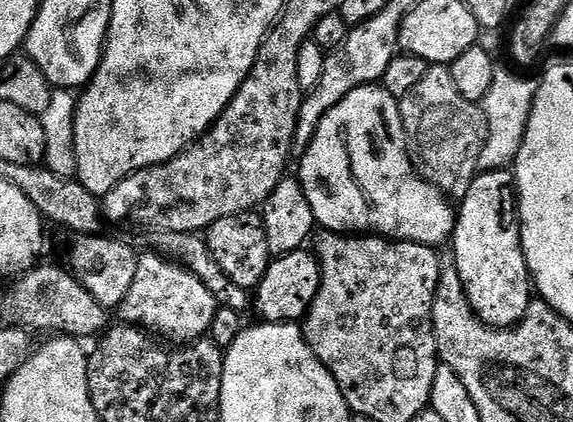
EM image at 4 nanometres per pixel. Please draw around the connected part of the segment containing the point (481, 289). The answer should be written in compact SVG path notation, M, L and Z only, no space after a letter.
M509 168L488 169L479 172L475 177L472 187L468 187L468 191L461 197L456 209L452 234L453 245L452 267L460 275L460 283L464 287L466 298L474 314L483 323L492 325L495 329L504 329L518 324L528 311L532 300L532 278L528 271L528 263L524 259L522 225L518 222L516 182Z

